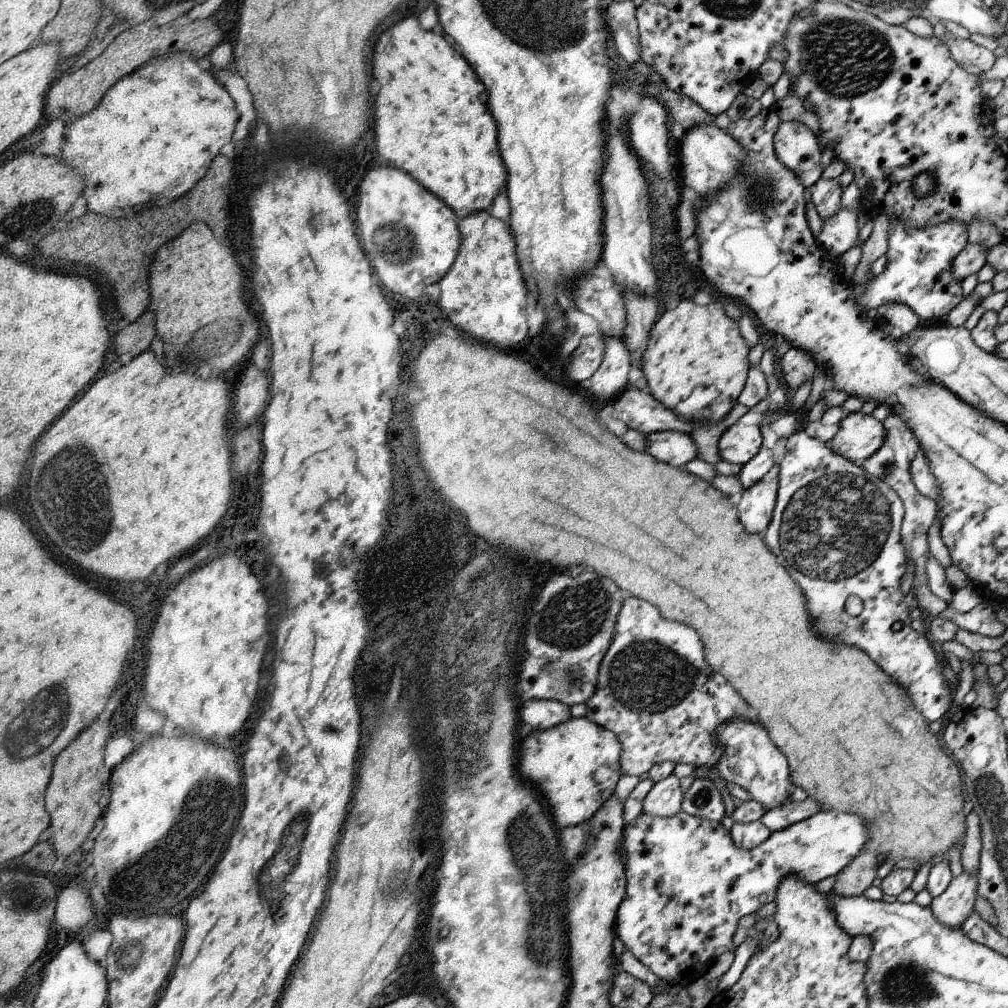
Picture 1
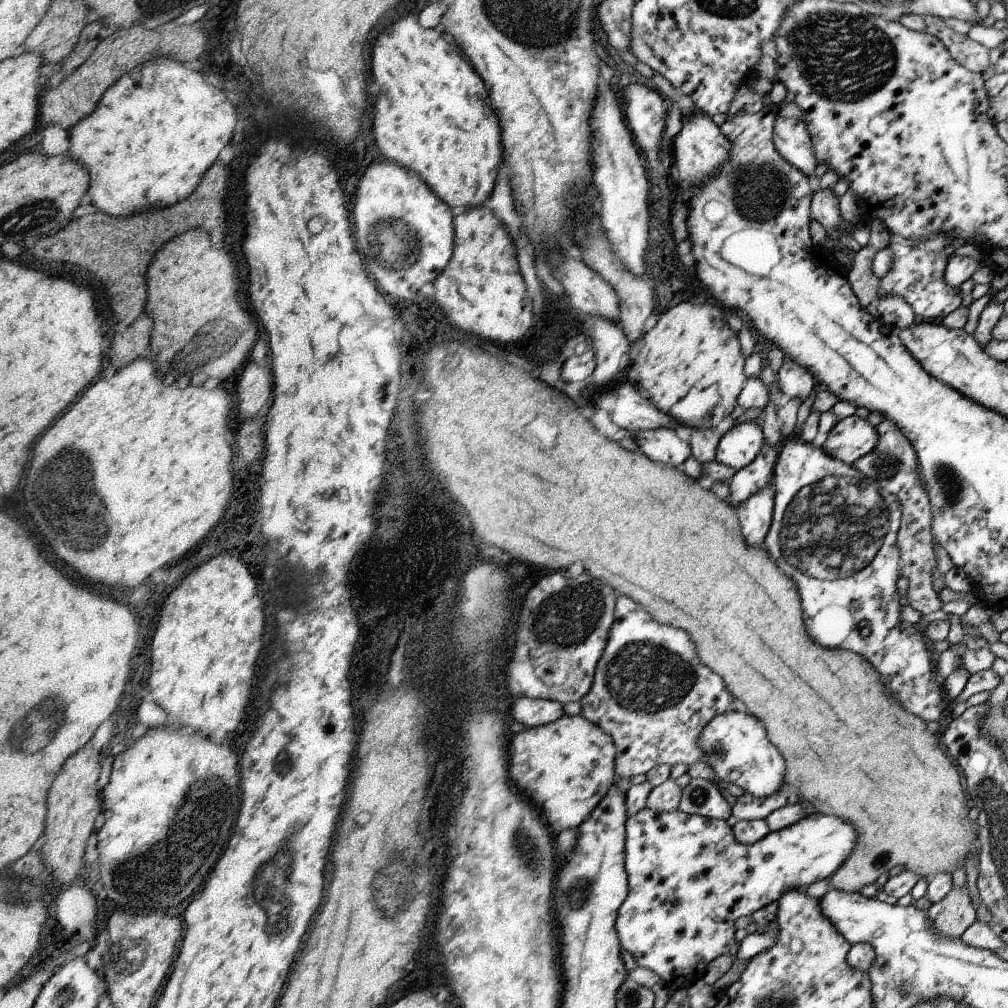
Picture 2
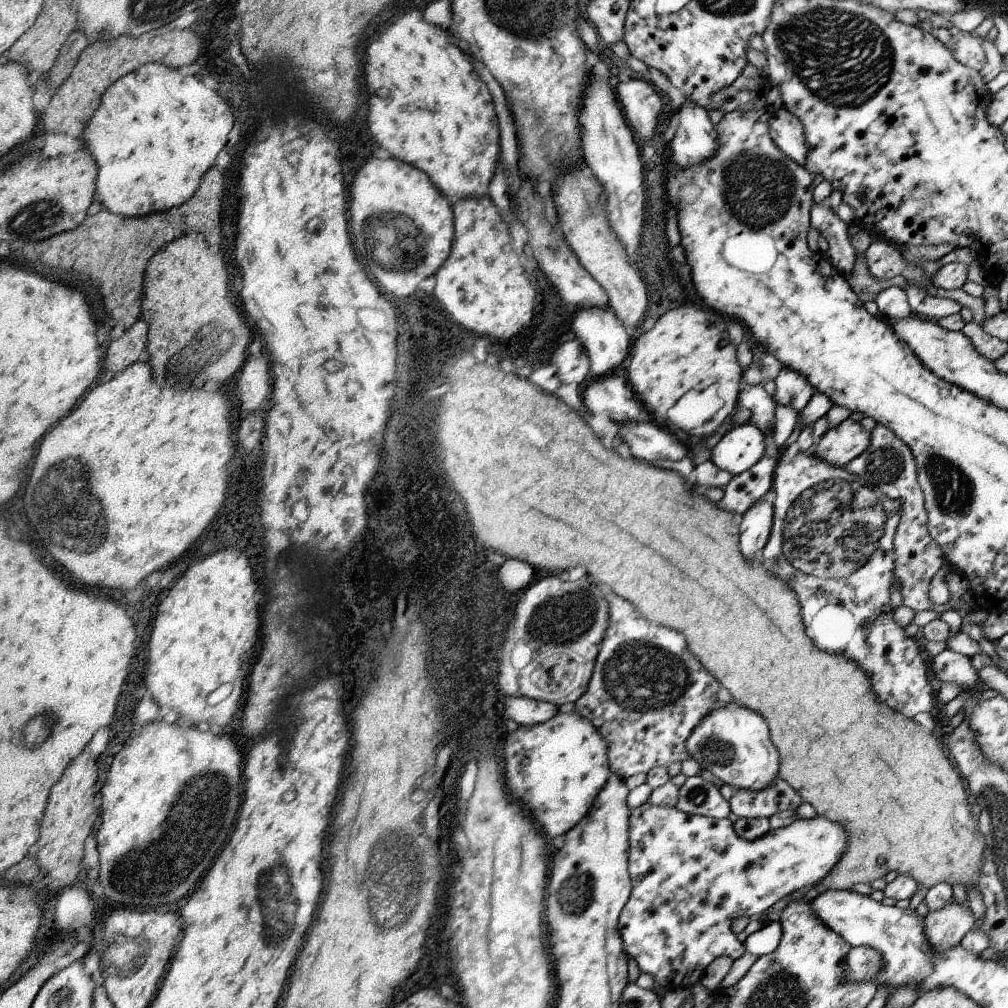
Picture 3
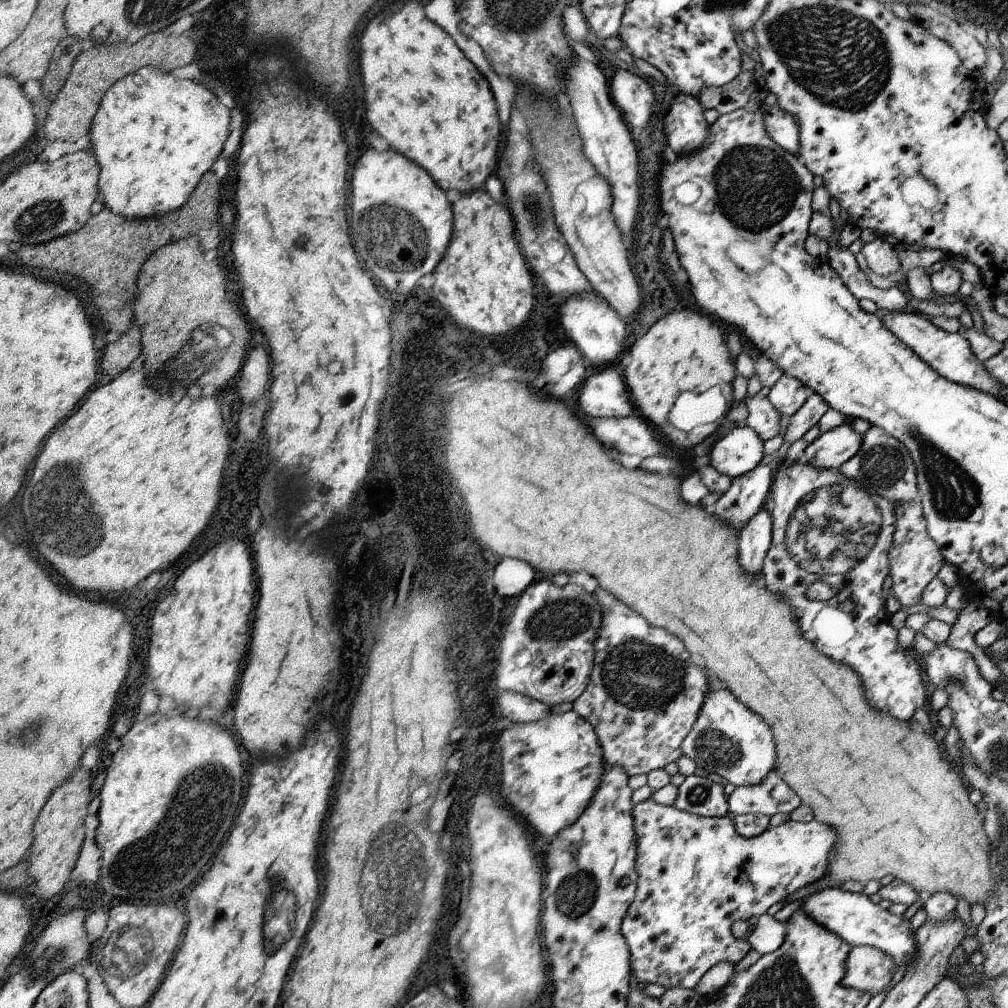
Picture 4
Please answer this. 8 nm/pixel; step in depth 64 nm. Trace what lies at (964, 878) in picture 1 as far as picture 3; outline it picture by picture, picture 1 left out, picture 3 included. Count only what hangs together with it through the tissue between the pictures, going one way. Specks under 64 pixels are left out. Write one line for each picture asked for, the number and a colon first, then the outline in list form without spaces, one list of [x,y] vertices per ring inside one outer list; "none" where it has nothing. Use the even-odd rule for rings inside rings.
2: [[[967,886],[957,890],[951,888],[951,892],[941,902],[933,904],[927,910],[927,914],[933,930],[947,940],[961,938],[963,932],[977,922],[975,908],[971,904],[971,898],[967,896]]]
3: [[[953,900],[947,908],[939,912],[929,912],[923,918],[923,936],[935,950],[935,954],[941,956],[961,944],[973,922],[975,920],[971,910],[957,906],[957,902]]]

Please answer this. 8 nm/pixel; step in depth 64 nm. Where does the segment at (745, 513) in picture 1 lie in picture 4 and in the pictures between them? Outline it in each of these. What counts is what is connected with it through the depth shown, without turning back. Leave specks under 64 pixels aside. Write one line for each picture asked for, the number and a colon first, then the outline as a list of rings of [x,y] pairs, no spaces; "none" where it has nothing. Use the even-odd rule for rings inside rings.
2: [[[769,478],[767,488],[763,488],[759,494],[753,494],[745,504],[737,508],[737,512],[741,514],[741,532],[745,534],[745,544],[753,548],[763,546],[773,520],[773,498],[775,486],[773,478]]]
3: [[[763,496],[737,522],[739,522],[739,530],[741,530],[739,532],[741,552],[745,552],[745,560],[749,560],[749,562],[757,560],[759,562],[759,554],[771,536],[773,504],[769,504]]]
4: [[[765,506],[739,532],[739,540],[741,540],[741,568],[745,568],[745,574],[759,578],[767,550],[771,546],[771,516],[767,514]]]

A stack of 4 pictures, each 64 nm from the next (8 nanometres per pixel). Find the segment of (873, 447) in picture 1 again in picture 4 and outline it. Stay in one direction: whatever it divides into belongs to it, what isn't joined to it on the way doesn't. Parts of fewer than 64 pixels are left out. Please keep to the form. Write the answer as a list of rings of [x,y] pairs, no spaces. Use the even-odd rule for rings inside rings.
[[[841,424],[825,434],[819,434],[807,444],[799,464],[809,464],[817,470],[839,470],[841,464],[851,460],[861,446],[861,436],[851,430],[851,424]]]

